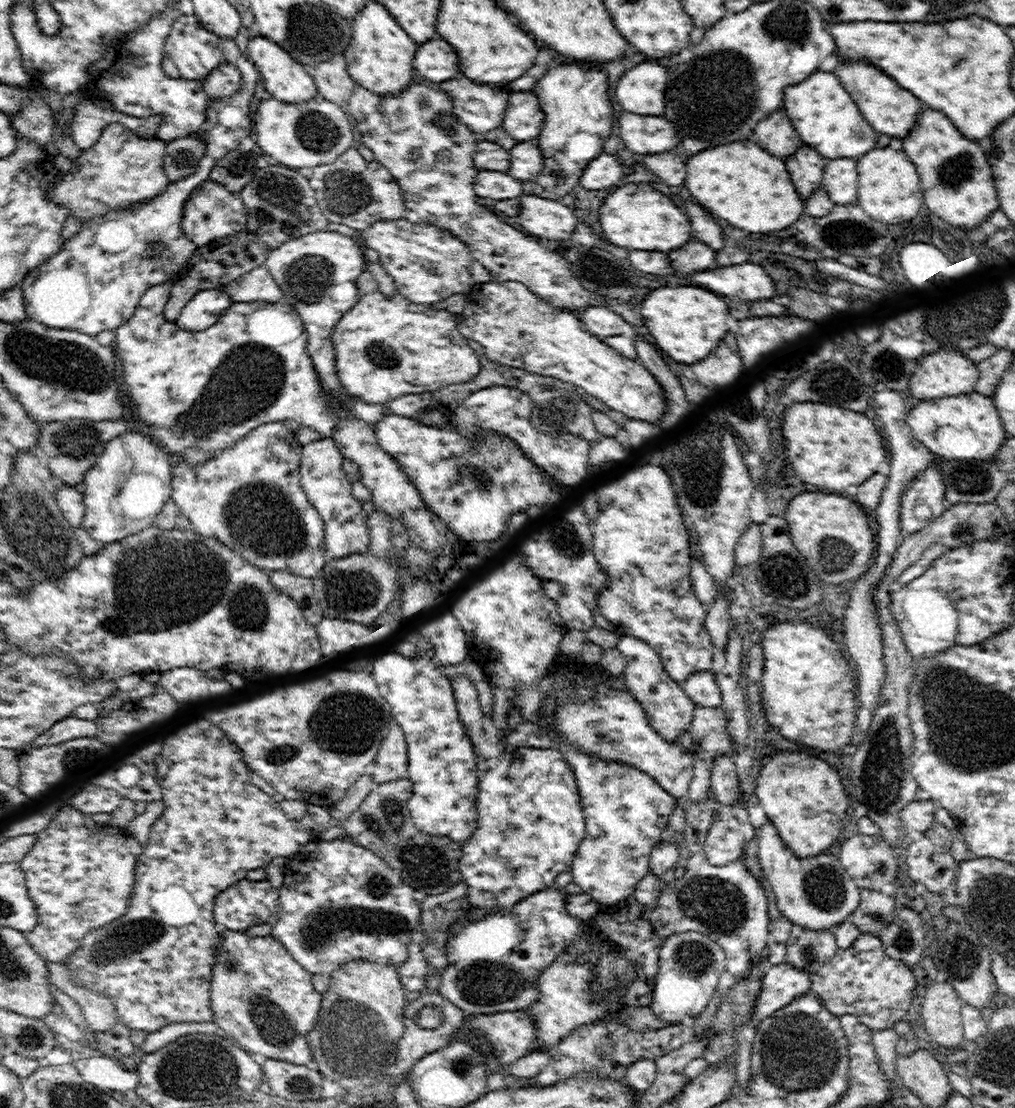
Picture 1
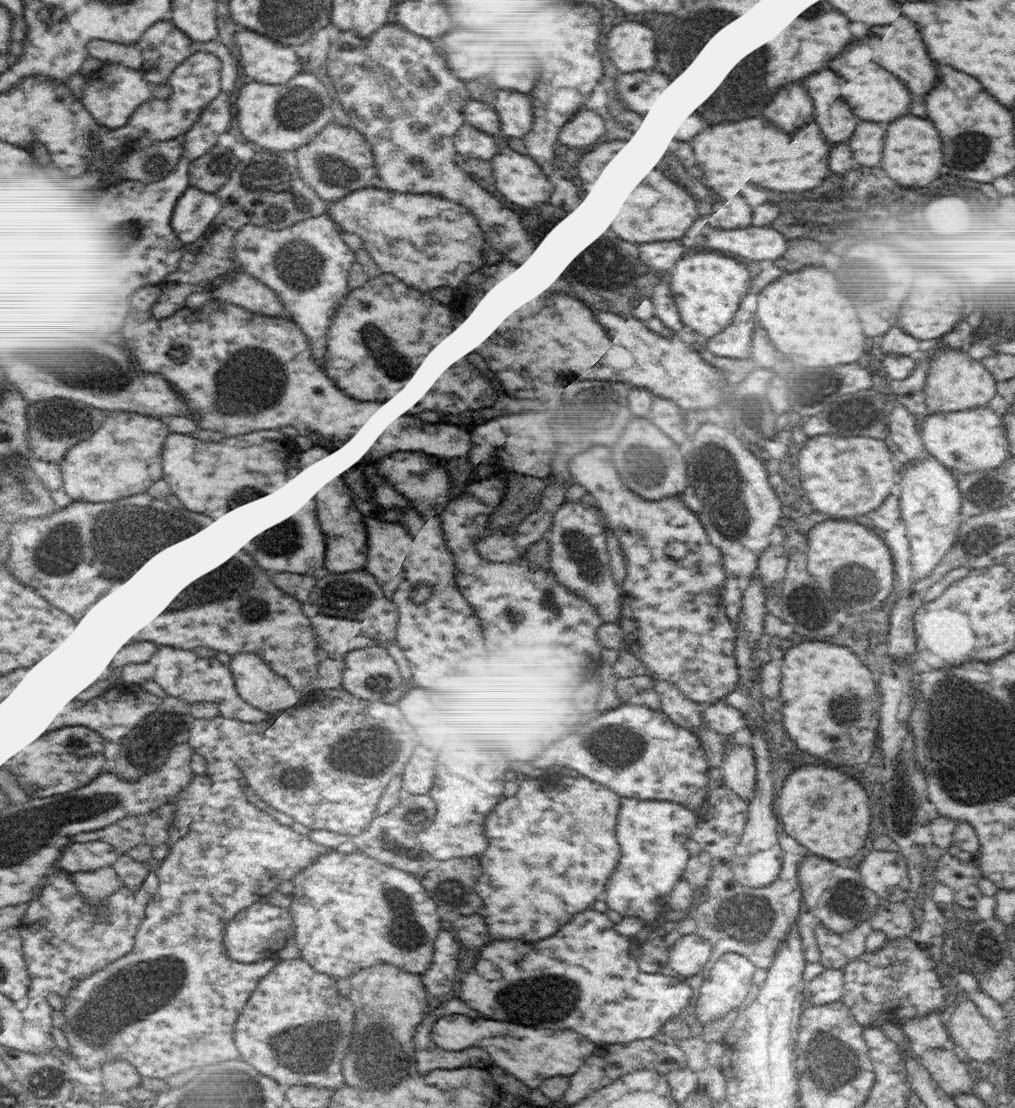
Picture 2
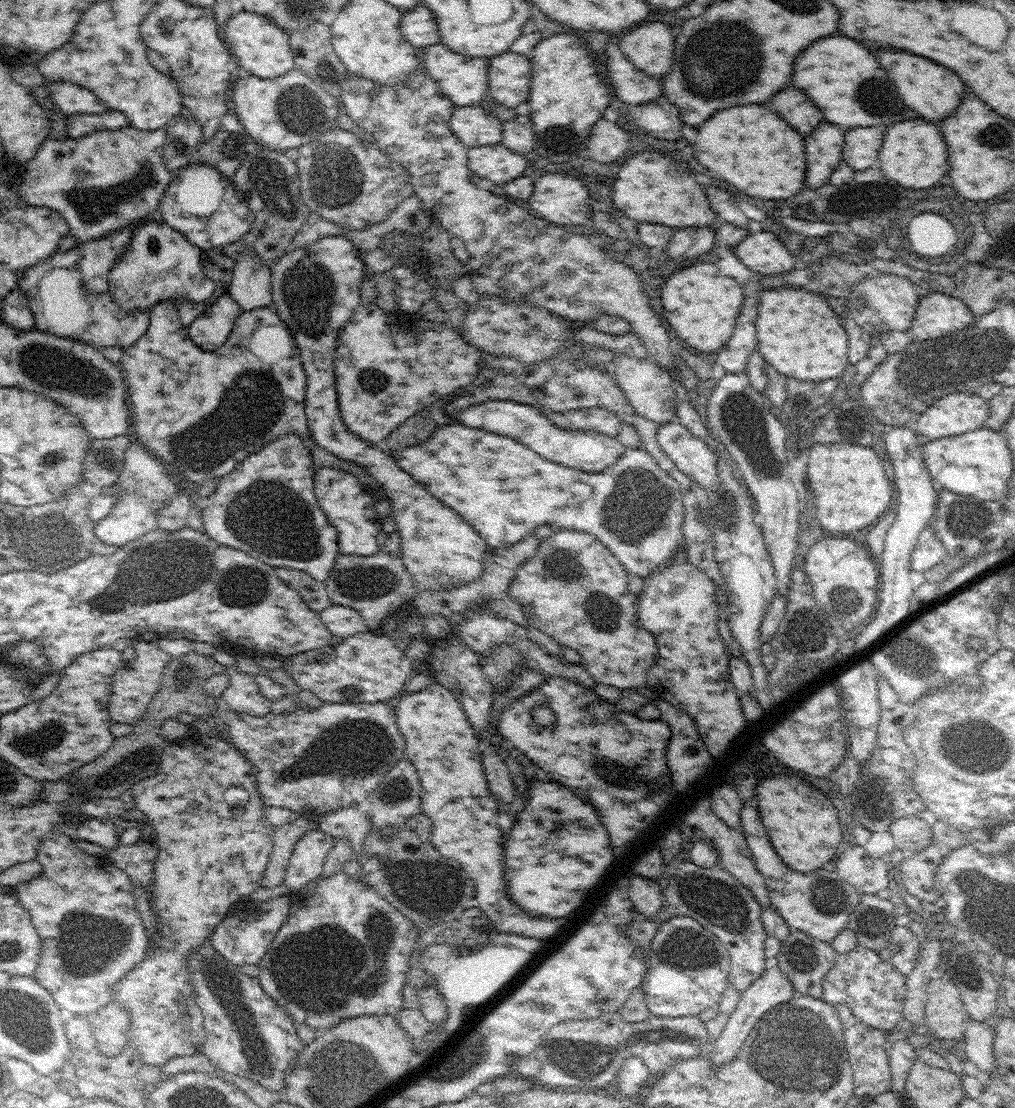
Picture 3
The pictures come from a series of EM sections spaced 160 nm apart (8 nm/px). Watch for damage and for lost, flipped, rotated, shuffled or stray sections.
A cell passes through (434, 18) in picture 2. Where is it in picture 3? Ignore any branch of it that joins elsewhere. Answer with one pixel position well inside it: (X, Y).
(420, 28)

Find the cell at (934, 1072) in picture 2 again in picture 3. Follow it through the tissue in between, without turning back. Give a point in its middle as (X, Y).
(937, 1092)

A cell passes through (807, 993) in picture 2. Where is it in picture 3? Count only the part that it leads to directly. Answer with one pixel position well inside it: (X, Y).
(775, 986)

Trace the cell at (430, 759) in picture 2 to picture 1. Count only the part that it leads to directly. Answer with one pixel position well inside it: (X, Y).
(392, 762)

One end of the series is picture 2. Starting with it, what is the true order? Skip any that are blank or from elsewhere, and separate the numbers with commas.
2, 1, 3

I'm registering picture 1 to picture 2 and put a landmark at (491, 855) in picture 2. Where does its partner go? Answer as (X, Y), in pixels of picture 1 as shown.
(465, 834)

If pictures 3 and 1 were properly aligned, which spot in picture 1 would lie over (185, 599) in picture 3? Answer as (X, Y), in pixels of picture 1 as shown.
(186, 621)

